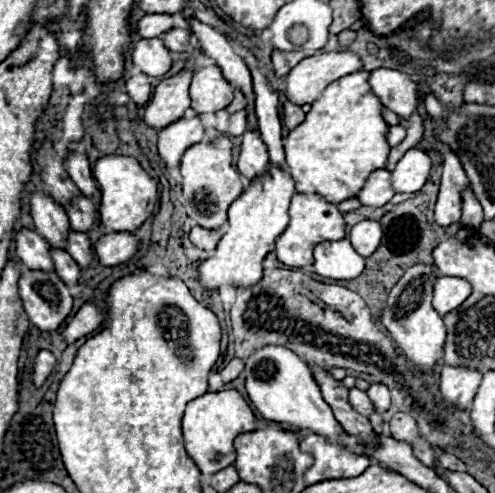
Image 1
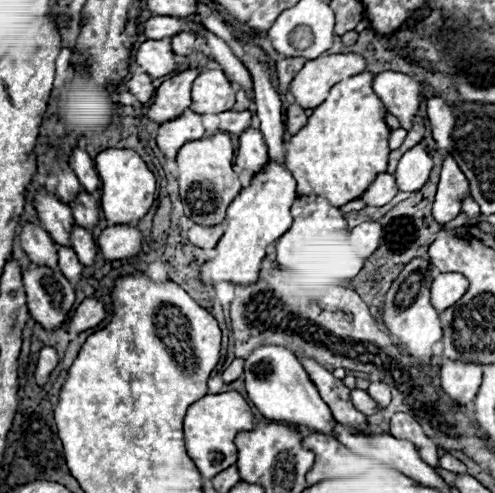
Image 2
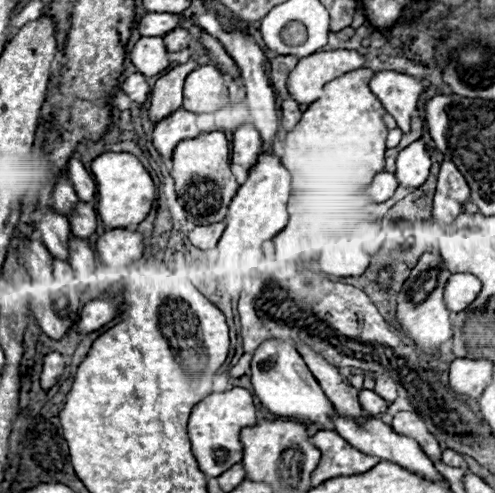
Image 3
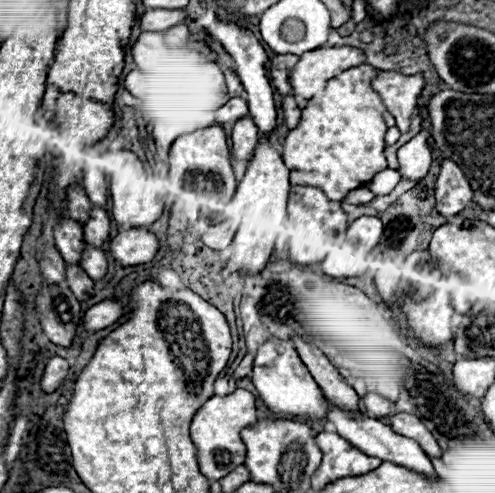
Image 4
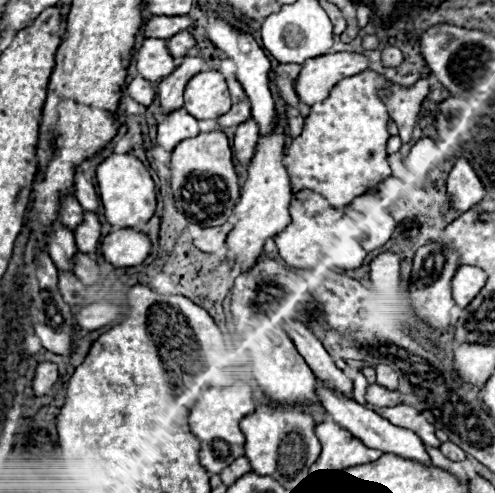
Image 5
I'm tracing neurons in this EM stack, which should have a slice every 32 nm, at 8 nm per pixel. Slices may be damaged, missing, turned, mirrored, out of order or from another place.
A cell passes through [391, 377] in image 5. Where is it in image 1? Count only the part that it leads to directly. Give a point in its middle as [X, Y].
[378, 393]

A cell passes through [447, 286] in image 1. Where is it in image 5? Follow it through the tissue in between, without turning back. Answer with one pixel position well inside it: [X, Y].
[469, 280]

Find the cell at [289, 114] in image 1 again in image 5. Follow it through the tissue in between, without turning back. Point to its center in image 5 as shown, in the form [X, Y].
[296, 121]

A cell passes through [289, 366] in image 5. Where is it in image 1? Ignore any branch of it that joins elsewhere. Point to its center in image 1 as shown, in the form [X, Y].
[283, 389]

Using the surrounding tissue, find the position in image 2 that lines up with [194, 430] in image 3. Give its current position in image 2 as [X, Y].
[190, 432]

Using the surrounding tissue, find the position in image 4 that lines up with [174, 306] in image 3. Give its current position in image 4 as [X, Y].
[175, 310]

